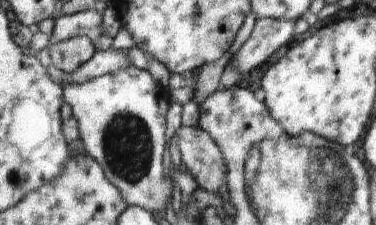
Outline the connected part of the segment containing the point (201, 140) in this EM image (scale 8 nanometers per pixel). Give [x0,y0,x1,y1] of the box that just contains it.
[176,125,226,193]

